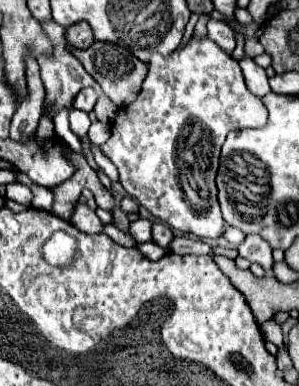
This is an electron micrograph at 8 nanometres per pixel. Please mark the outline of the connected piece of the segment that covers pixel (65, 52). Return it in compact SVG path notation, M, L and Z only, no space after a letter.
M54 20L40 22L40 26L42 26L44 34L50 38L50 44L52 44L50 54L38 56L40 74L42 74L42 82L44 82L44 88L46 88L46 104L44 104L44 108L50 108L52 114L56 114L60 108L72 106L72 100L78 94L78 90L84 88L84 86L92 86L94 80L84 70L84 66L78 62L78 58L72 54L72 48L70 48L70 44L66 42L66 36L64 36L66 28L64 26L58 26Z

